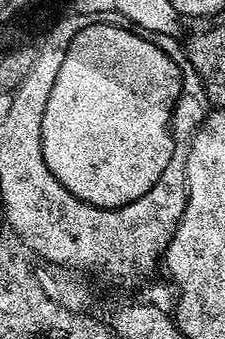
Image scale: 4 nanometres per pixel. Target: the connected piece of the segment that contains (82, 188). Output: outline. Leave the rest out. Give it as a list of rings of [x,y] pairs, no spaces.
[[[106,22],[77,32],[42,115],[42,157],[50,172],[75,197],[101,209],[120,208],[143,197],[173,158],[170,124],[184,82],[176,59],[149,40],[128,27]]]

